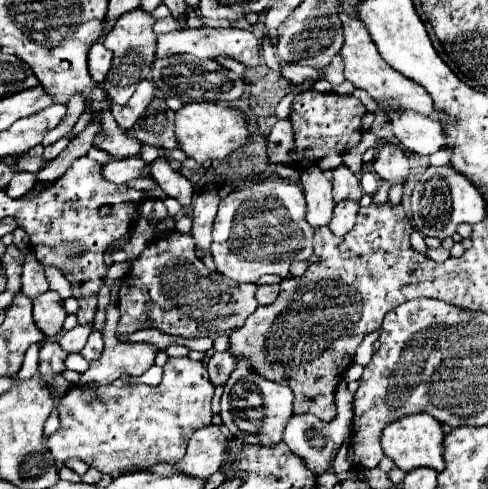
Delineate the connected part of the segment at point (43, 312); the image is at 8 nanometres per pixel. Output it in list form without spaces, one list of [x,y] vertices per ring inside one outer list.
[[[46,291],[34,299],[34,323],[46,337],[54,337],[62,329],[66,315],[64,301],[56,291]]]

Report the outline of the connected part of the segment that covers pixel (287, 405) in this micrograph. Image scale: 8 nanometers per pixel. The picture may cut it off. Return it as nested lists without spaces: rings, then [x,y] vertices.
[[[236,359],[236,369],[224,385],[222,393],[222,411],[220,417],[232,437],[244,441],[246,445],[278,445],[282,441],[282,431],[288,419],[294,415],[292,411],[292,391],[286,385],[272,383],[260,375],[256,375],[244,359]]]

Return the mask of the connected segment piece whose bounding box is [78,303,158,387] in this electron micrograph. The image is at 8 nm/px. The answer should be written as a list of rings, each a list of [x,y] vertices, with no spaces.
[[[110,303],[106,311],[106,345],[102,357],[90,365],[86,373],[82,373],[82,379],[78,385],[94,387],[98,383],[112,383],[126,375],[142,375],[154,365],[154,357],[158,353],[158,347],[150,343],[130,343],[130,341],[118,341],[116,339],[116,323],[118,323],[118,307],[116,303]]]

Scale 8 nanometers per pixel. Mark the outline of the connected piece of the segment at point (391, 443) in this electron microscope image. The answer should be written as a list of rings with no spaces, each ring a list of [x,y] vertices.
[[[428,413],[406,415],[404,419],[390,423],[382,433],[382,449],[386,457],[390,457],[394,465],[400,467],[404,473],[410,473],[418,467],[432,467],[436,471],[442,471],[446,467],[444,457],[442,457],[442,443],[444,443],[442,425]]]

